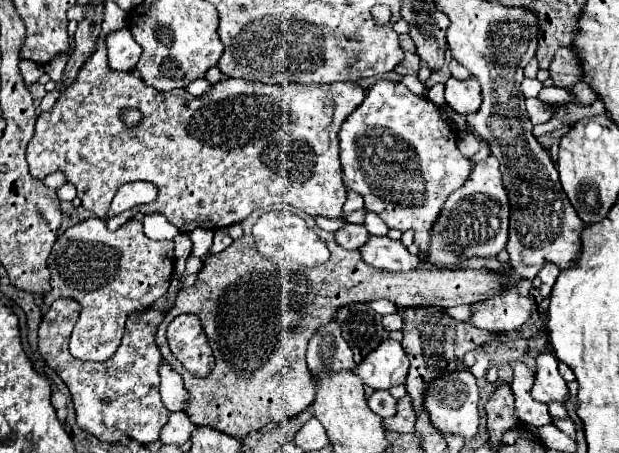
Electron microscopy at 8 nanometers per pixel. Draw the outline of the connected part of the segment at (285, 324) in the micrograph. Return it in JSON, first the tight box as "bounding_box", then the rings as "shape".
{"bounding_box":[157,209,511,437],"shape":[[[261,209],[253,211],[243,223],[245,235],[235,241],[231,247],[221,251],[221,255],[207,257],[203,263],[203,269],[197,275],[197,281],[189,289],[181,289],[175,301],[175,307],[167,311],[163,323],[157,329],[157,347],[161,349],[163,359],[169,363],[169,349],[165,349],[165,329],[167,325],[183,313],[193,313],[199,317],[201,327],[207,335],[207,341],[215,355],[215,369],[205,377],[197,379],[193,383],[185,383],[191,387],[185,387],[189,391],[189,407],[187,415],[193,419],[195,425],[207,425],[221,433],[227,433],[231,437],[245,437],[251,431],[259,431],[267,427],[269,423],[281,423],[287,421],[305,407],[309,407],[315,399],[315,383],[311,379],[311,373],[305,363],[305,349],[309,339],[313,337],[313,331],[321,323],[329,323],[331,317],[337,315],[337,311],[343,305],[349,303],[369,303],[375,299],[387,299],[393,301],[397,307],[453,307],[463,303],[477,303],[481,299],[487,299],[497,291],[497,287],[503,287],[511,275],[489,275],[489,271],[465,271],[465,269],[425,269],[419,267],[417,271],[409,273],[391,273],[381,271],[375,267],[369,267],[363,263],[359,251],[349,251],[337,245],[333,233],[327,233],[321,229],[319,237],[327,243],[331,249],[331,257],[317,267],[299,267],[291,271],[281,271],[281,265],[265,261],[265,257],[259,255],[251,227],[261,217]]]}

